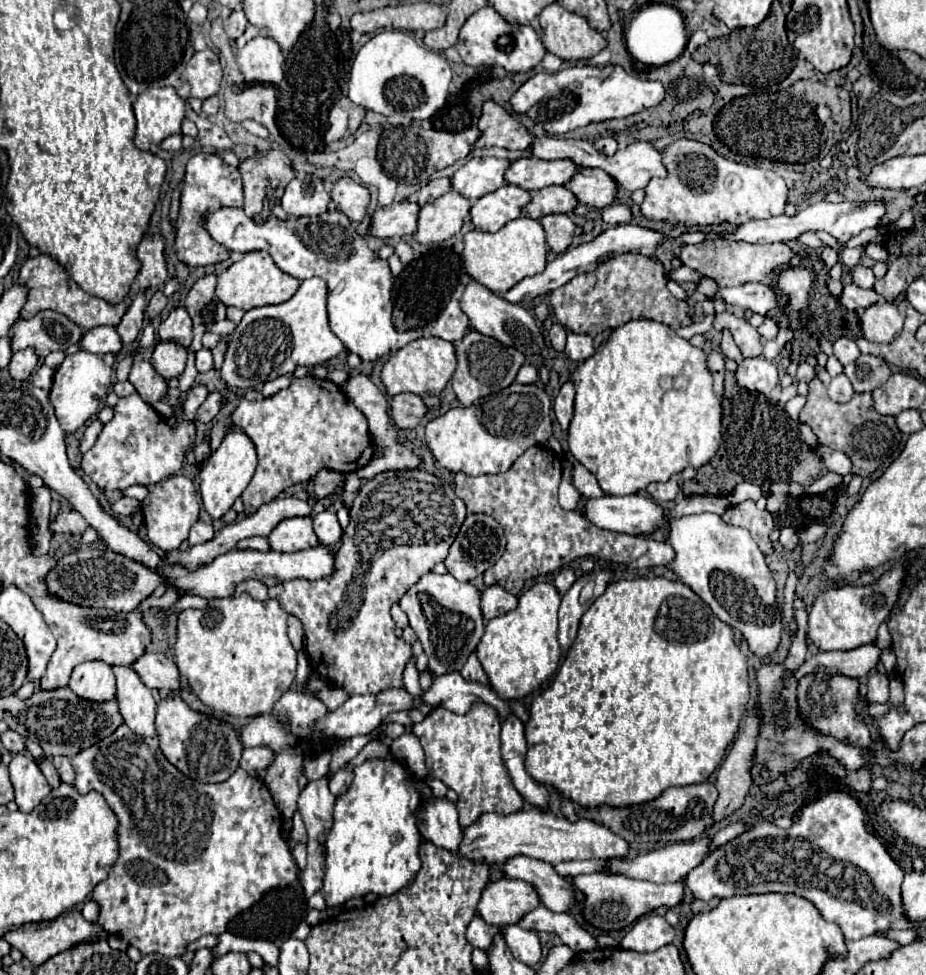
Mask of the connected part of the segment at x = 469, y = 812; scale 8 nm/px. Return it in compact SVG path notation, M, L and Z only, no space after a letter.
M475 704L471 708L471 712L467 712L465 716L457 716L455 712L443 710L443 708L433 708L425 716L423 722L413 724L411 732L419 738L423 750L425 750L425 764L427 764L429 776L435 776L435 778L443 780L449 788L453 788L459 794L457 810L459 810L459 824L463 828L471 826L485 812L513 814L513 812L523 808L523 796L511 784L511 780L507 776L507 770L503 766L503 760L501 760L501 740L499 740L501 724L499 724L497 710L493 706L489 706L489 704Z

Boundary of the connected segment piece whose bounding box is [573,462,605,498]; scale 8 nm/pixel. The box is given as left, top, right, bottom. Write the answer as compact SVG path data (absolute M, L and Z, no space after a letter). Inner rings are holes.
M575 462L573 484L575 484L575 488L579 490L581 496L587 496L587 498L601 498L601 496L605 496L605 492L599 488L595 476L579 462Z

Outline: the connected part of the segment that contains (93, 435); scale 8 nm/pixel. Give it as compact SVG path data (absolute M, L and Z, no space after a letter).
M93 420L93 422L85 428L83 438L79 440L79 450L81 450L81 452L87 452L87 450L95 444L95 440L97 440L97 436L99 436L101 428L103 428L103 424L101 424L99 420Z

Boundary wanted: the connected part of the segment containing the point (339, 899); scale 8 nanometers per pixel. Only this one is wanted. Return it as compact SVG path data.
M365 760L355 768L355 776L345 794L337 796L333 826L325 840L325 878L321 894L327 906L341 906L351 898L361 898L367 892L377 896L389 896L405 888L421 868L419 860L419 830L417 830L417 808L421 796L429 796L431 790L425 782L415 780L401 762L395 760Z

